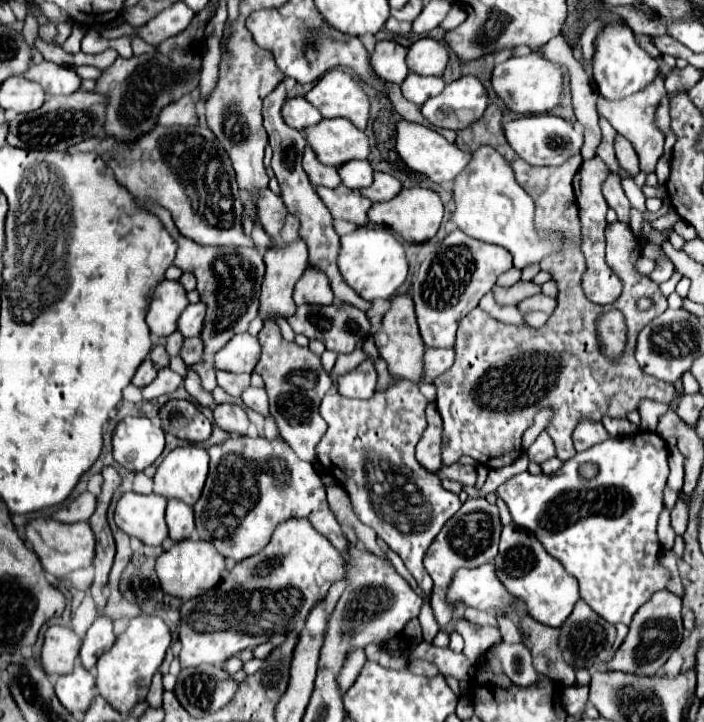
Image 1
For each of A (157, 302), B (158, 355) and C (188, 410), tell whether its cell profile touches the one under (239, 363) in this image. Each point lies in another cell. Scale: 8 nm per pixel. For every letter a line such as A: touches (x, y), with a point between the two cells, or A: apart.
A: apart
B: apart
C: apart

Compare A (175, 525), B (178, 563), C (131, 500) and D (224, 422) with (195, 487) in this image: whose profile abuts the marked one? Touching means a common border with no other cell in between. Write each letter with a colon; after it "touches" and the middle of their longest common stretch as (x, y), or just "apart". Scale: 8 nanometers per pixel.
A: touches (182, 500)
B: apart
C: touches (161, 495)
D: apart

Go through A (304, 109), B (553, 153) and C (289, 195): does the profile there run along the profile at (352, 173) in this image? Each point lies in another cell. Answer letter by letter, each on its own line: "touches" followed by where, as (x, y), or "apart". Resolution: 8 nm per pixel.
A: apart
B: apart
C: apart

